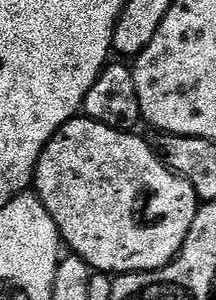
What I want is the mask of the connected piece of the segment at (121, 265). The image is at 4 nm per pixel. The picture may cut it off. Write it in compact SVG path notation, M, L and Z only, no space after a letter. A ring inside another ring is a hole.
M77 117L58 129L58 133L46 145L46 149L40 154L40 160L36 166L36 178L34 180L35 194L40 196L46 213L54 221L54 225L60 231L61 240L66 244L71 254L85 259L88 266L96 273L111 273L117 275L131 275L138 271L157 271L162 269L182 249L186 241L186 233L190 233L190 225L194 225L194 217L198 210L196 190L176 172L164 165L163 159L155 150L148 148L144 139L139 139L139 134L130 131L110 129L110 125L102 125L98 121L87 117Z

